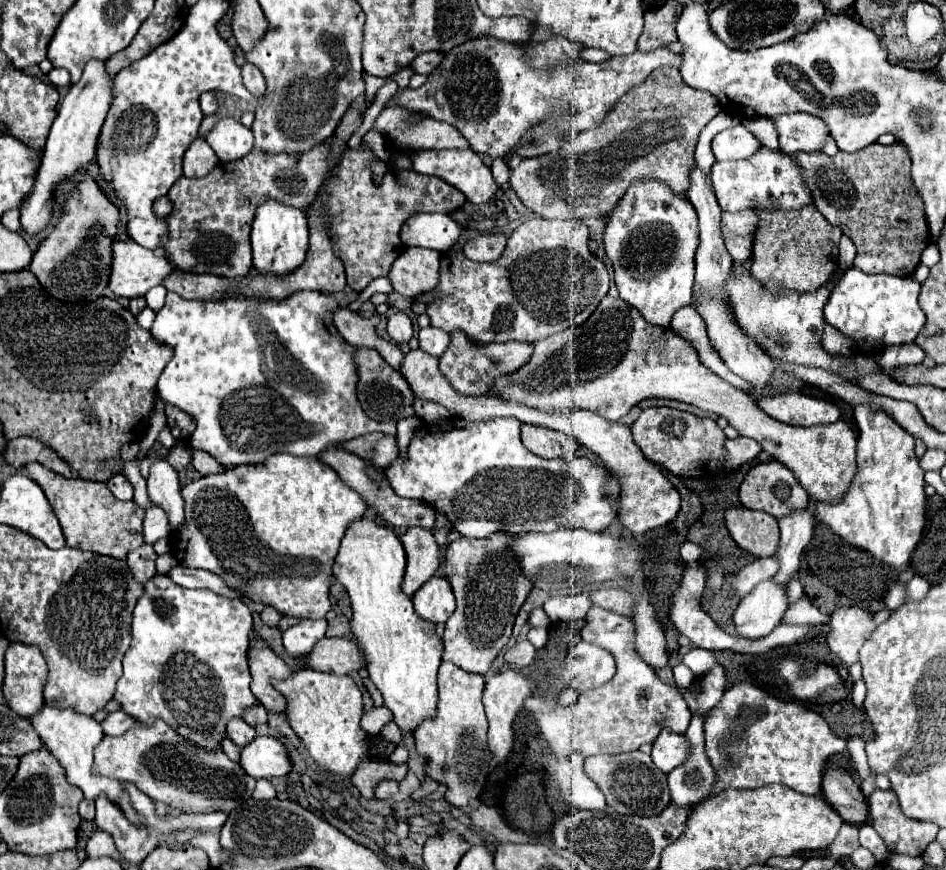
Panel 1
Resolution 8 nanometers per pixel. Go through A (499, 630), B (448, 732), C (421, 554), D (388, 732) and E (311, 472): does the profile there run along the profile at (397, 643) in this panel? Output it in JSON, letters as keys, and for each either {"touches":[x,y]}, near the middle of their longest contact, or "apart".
{"A":{"touches":[443,648]},"B":{"touches":[437,698]},"C":{"touches":[405,568]},"D":{"touches":[398,726]},"E":{"touches":[346,531]}}

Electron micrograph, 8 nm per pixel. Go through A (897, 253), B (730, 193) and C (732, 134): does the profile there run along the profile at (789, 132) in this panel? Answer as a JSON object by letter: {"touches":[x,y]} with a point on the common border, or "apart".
{"A":{"touches":[807,153]},"B":{"touches":[784,152]},"C":"apart"}

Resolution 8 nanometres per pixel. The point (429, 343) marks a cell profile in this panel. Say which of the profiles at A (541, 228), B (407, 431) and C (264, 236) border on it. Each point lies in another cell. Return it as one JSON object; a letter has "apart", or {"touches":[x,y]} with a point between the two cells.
{"A":{"touches":[440,329]},"B":"apart","C":"apart"}

